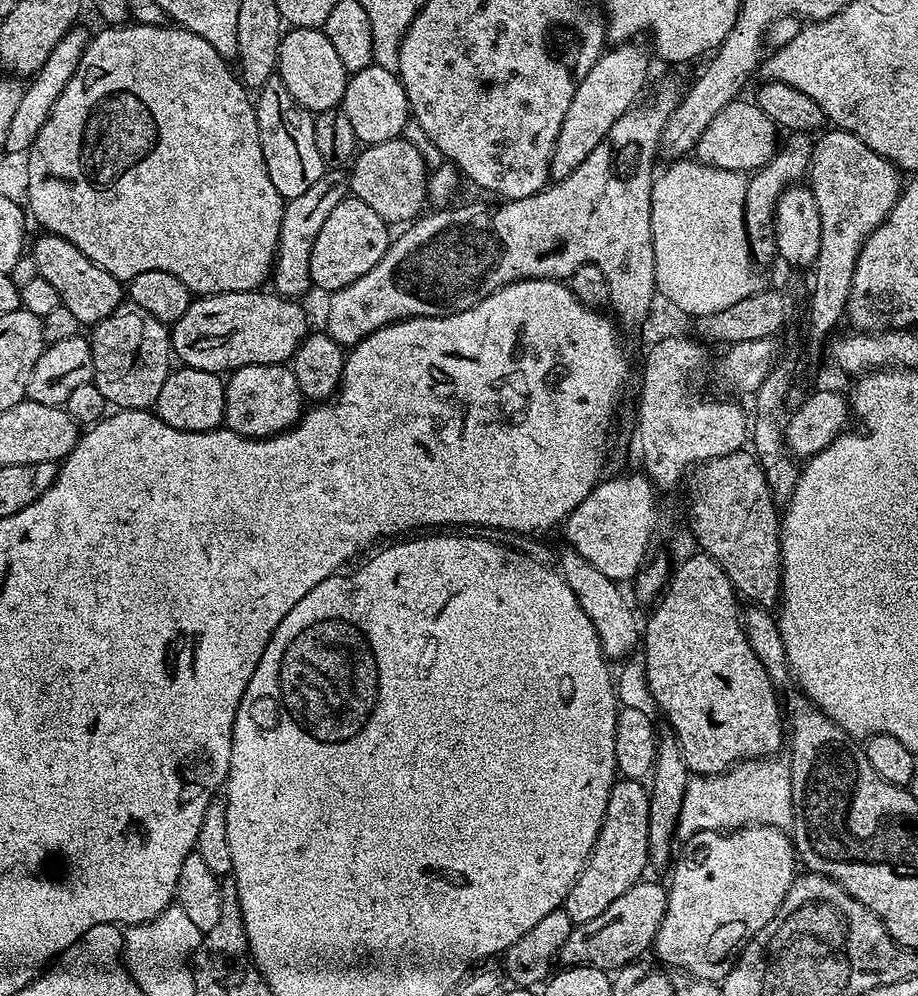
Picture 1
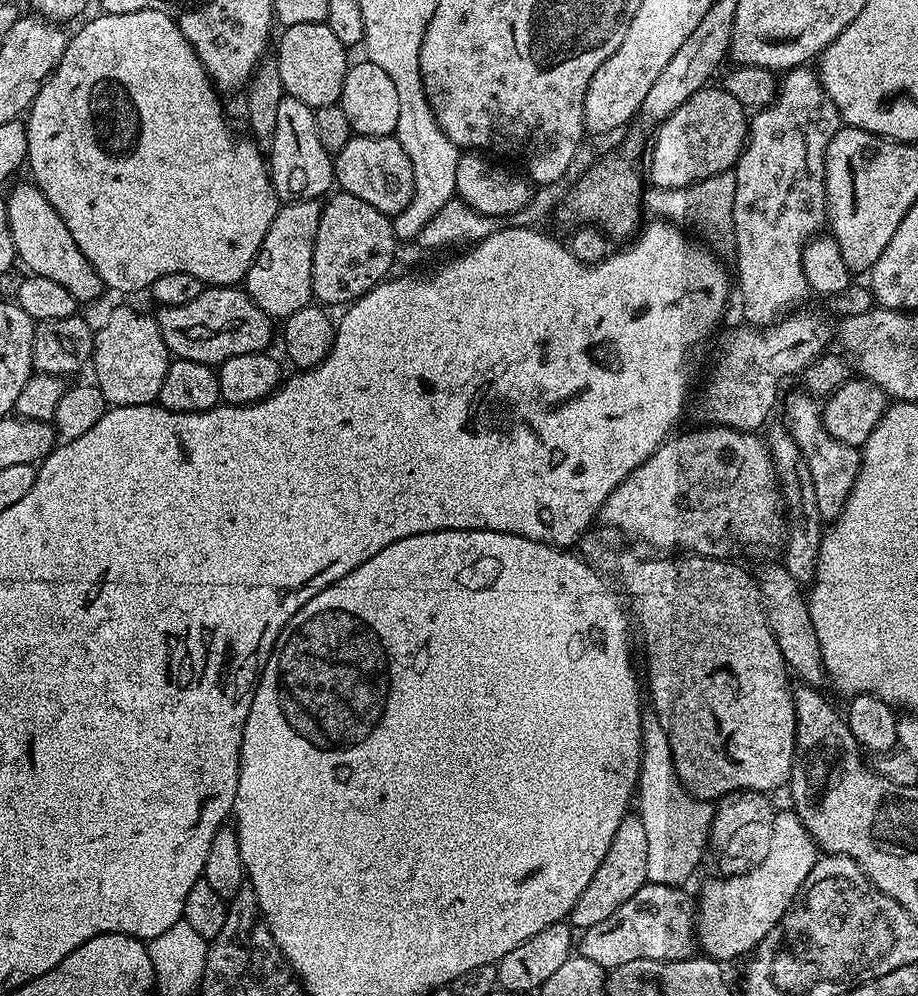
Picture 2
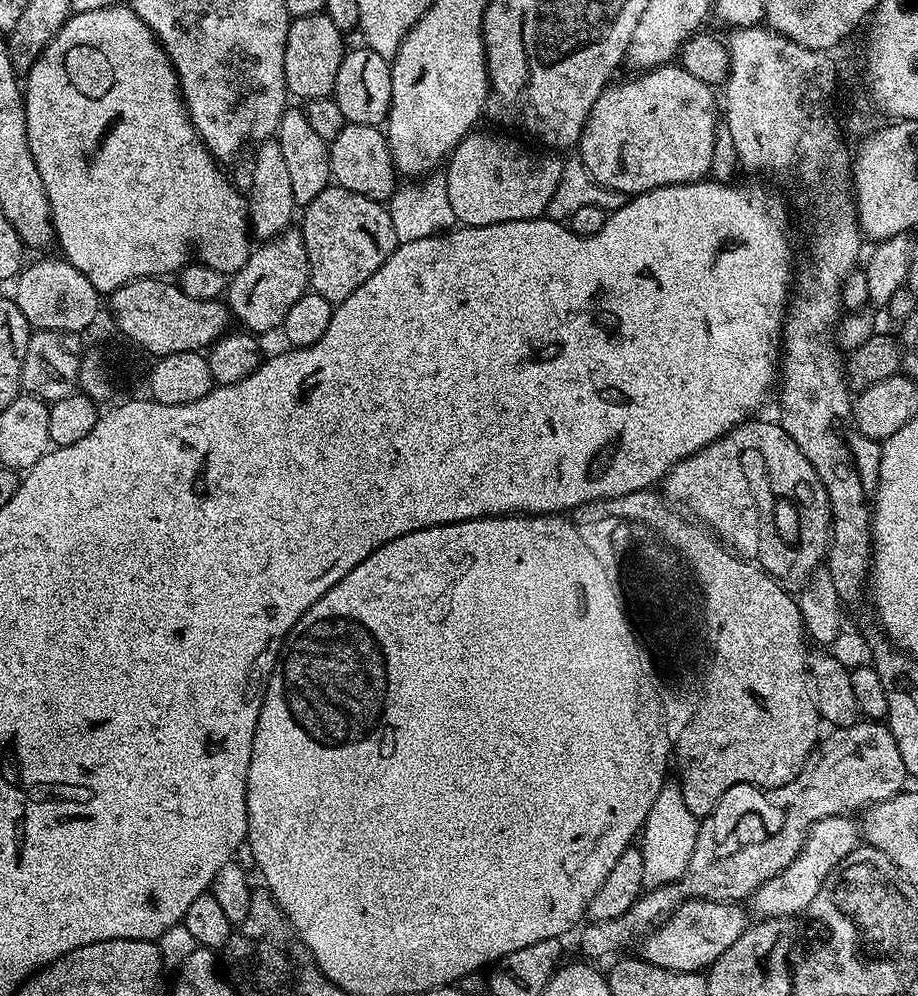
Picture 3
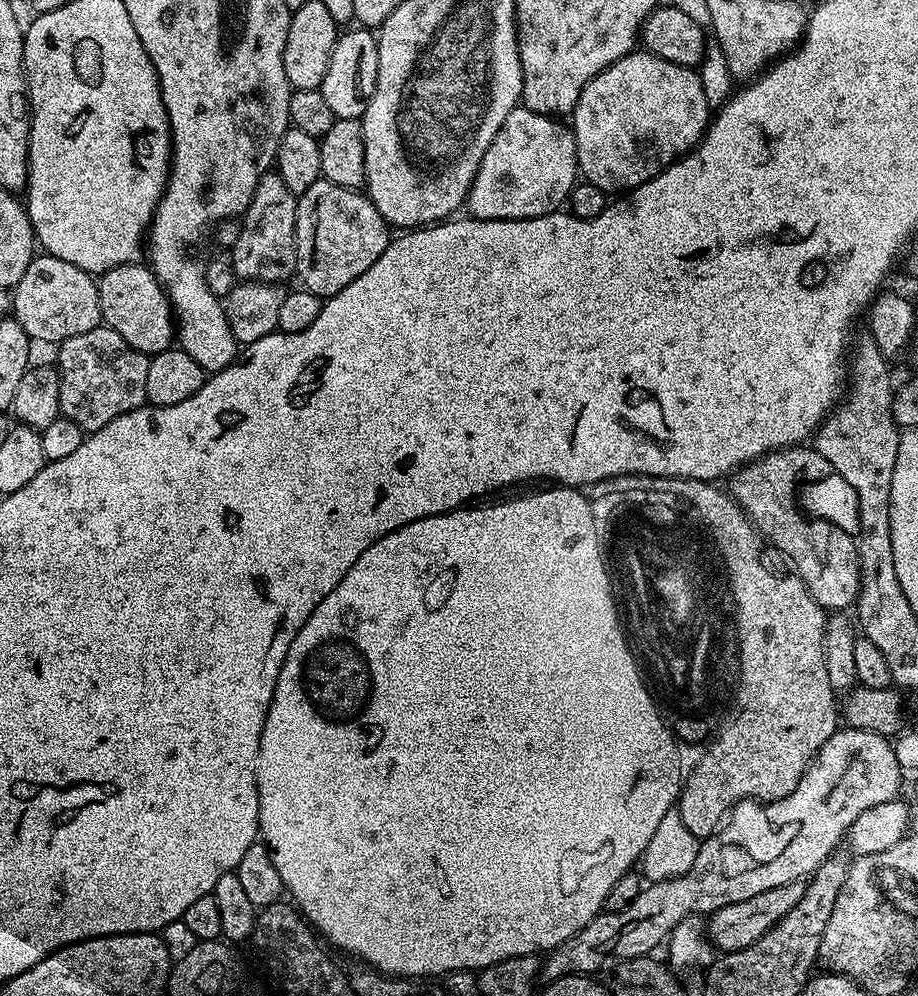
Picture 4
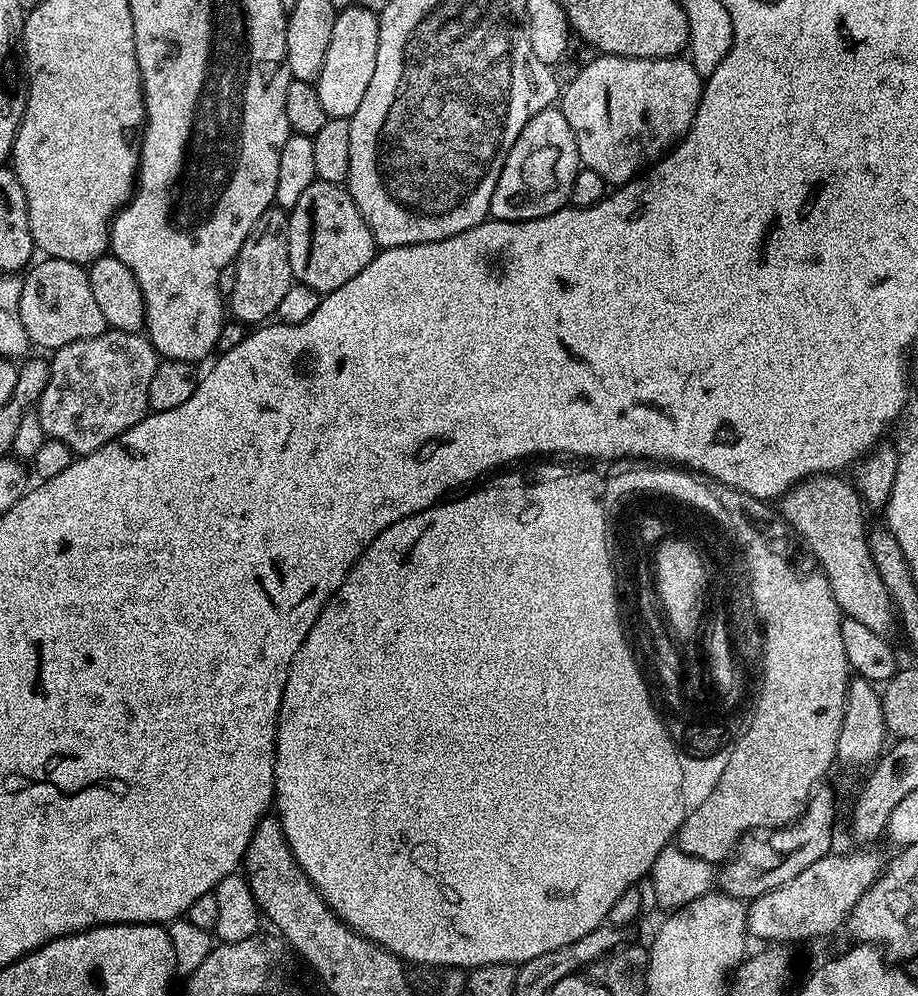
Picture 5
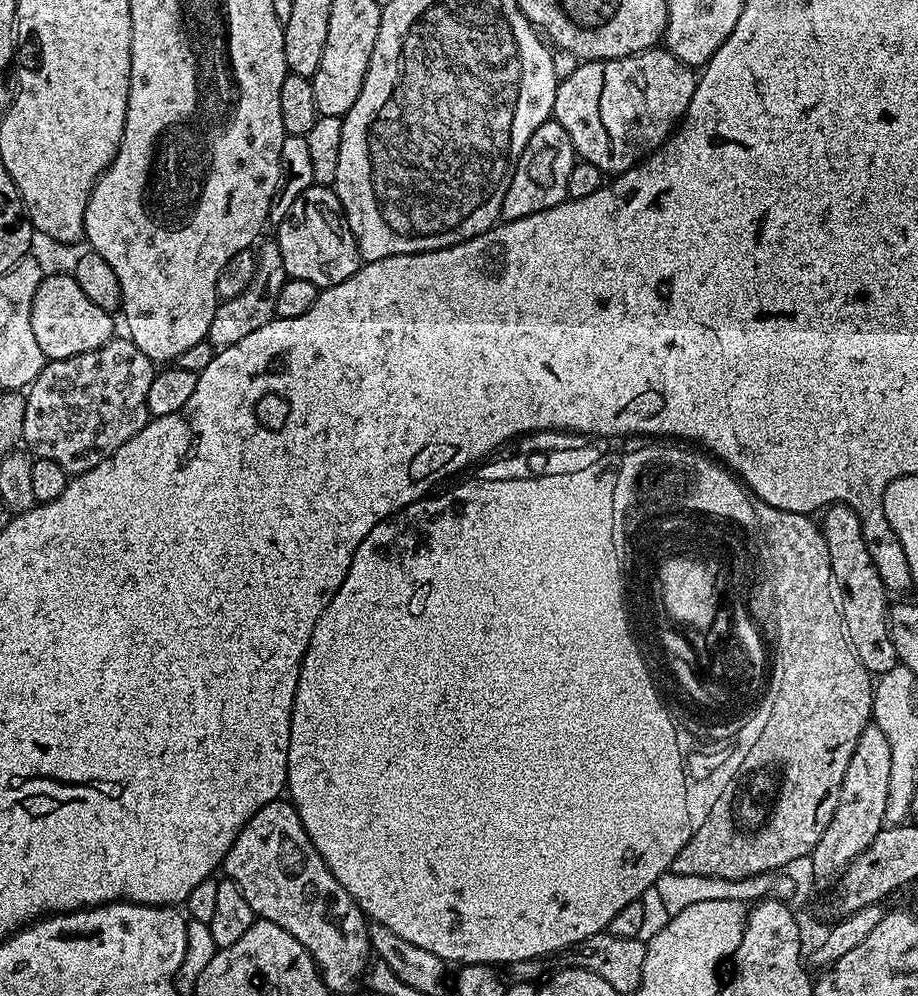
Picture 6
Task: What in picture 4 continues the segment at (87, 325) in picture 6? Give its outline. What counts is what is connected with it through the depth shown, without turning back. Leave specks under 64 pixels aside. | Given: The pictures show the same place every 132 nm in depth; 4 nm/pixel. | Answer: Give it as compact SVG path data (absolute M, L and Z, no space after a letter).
M47 254L32 257L26 274L10 292L11 315L22 326L29 341L45 340L52 346L61 340L74 338L74 334L86 334L86 330L101 327L100 303L98 302L97 281L89 273L62 262Z

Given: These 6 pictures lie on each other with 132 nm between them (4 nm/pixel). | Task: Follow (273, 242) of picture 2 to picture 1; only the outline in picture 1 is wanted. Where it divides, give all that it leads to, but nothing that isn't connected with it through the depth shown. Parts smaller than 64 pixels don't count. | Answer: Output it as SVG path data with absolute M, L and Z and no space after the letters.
M328 168L306 190L298 194L298 198L287 201L284 206L284 213L280 219L280 233L278 234L278 246L276 247L276 263L270 277L270 284L279 295L289 298L300 298L307 288L313 287L310 278L310 250L314 238L318 238L318 230L322 230L322 222L326 222L330 210L338 206L350 194L350 176L344 168Z

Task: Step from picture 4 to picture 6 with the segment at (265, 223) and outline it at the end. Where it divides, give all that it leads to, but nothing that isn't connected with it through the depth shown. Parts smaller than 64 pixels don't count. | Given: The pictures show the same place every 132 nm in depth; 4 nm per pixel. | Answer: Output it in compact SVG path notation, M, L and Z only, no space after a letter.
M275 239L266 240L255 249L256 270L254 278L250 278L250 286L246 286L246 290L242 290L242 294L238 294L238 298L220 300L216 305L214 318L210 321L208 340L218 350L242 342L242 338L254 334L254 330L258 330L258 326L266 326L271 320L277 319L278 293L282 291L282 286L289 277L282 262L282 250L276 245Z

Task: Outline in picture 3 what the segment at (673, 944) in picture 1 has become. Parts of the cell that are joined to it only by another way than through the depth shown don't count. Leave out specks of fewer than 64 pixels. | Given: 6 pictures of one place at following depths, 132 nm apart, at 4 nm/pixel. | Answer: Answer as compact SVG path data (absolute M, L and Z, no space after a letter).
M851 815L831 816L813 824L794 862L790 862L786 870L782 870L777 876L770 878L762 886L758 886L756 892L752 893L750 905L752 904L753 909L751 908L751 911L753 913L756 911L755 915L760 918L774 916L796 918L799 917L799 912L800 915L807 913L810 902L814 902L814 894L818 894L830 870L834 870L834 866L838 866L838 862L842 862L842 858L846 858L846 854L850 854L861 843L861 829L857 821L855 824L852 820L855 819Z

